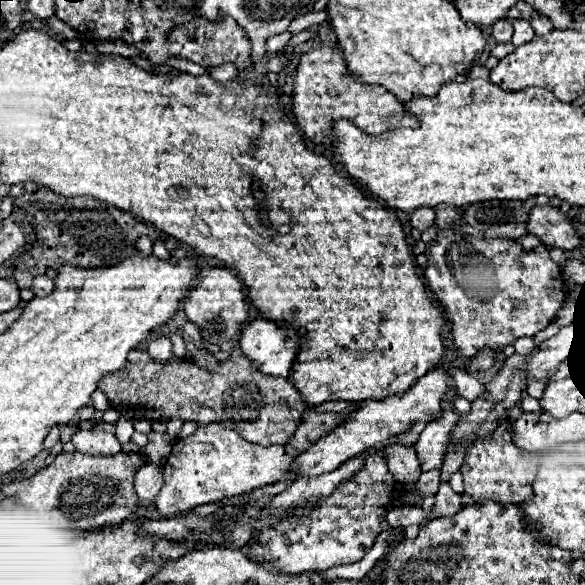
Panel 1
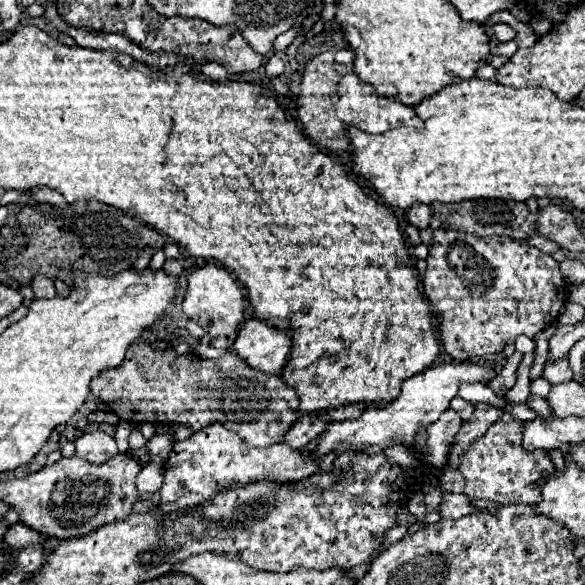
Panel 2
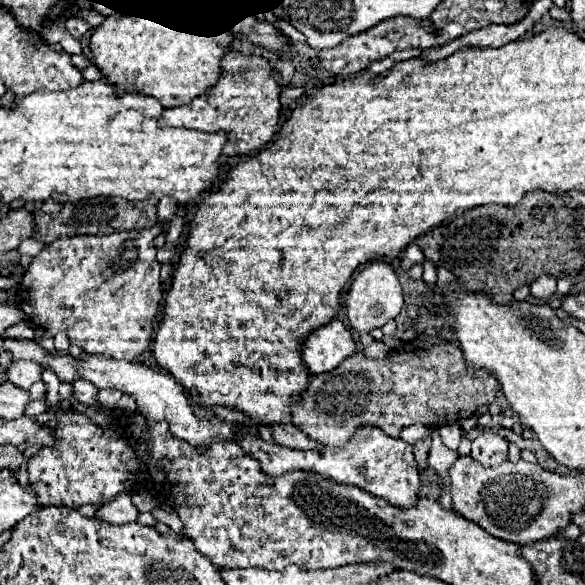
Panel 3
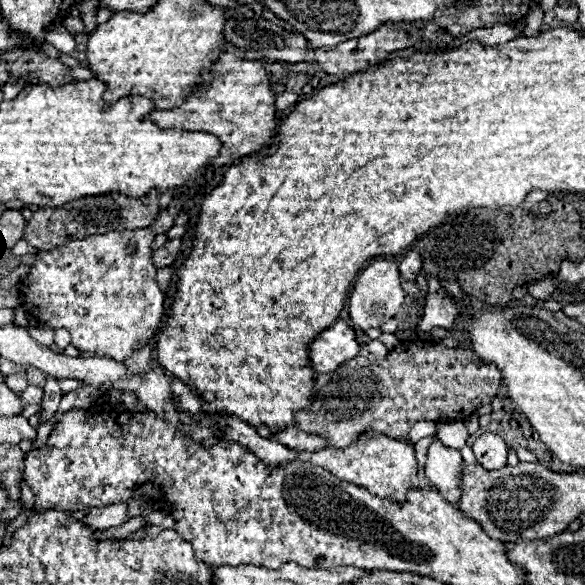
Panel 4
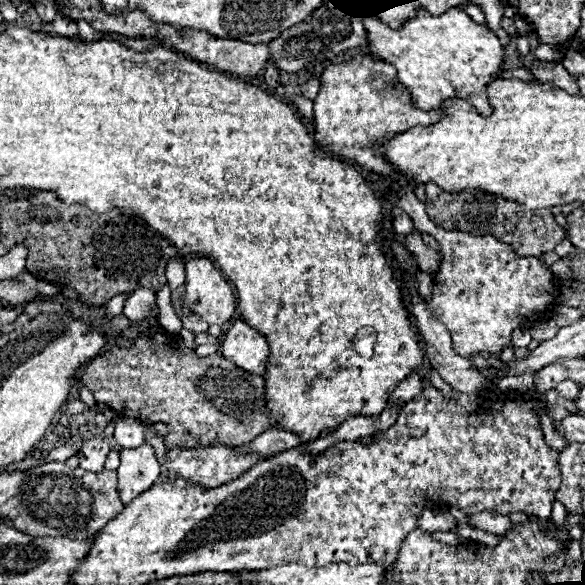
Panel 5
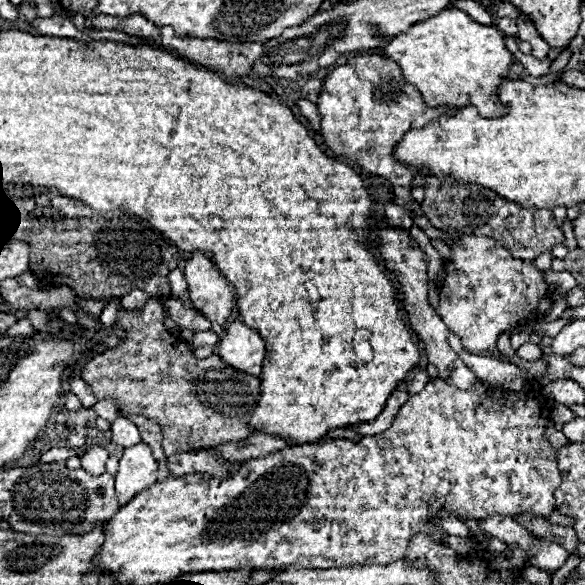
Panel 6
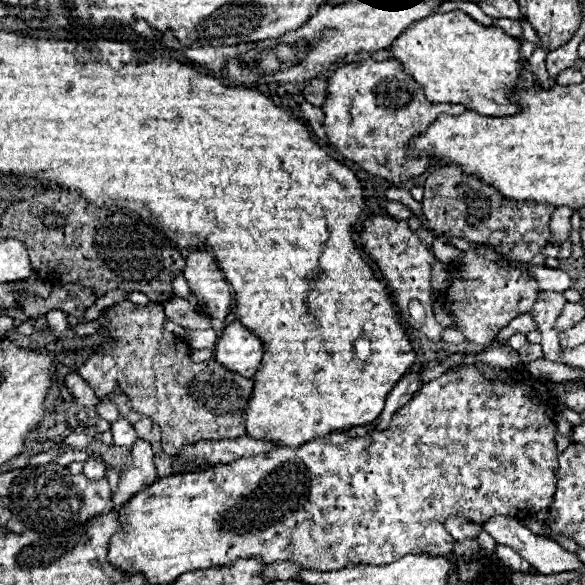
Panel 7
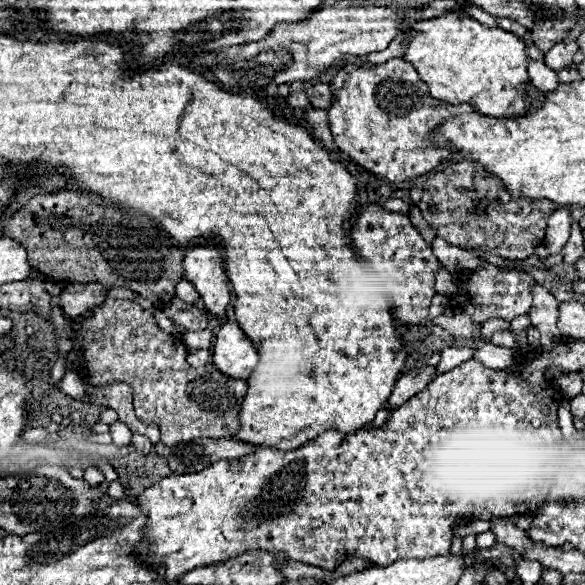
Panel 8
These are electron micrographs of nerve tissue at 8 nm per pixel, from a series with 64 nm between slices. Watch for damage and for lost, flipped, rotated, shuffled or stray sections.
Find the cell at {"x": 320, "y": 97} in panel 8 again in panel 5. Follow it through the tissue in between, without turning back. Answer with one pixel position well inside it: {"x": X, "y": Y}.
{"x": 311, "y": 90}

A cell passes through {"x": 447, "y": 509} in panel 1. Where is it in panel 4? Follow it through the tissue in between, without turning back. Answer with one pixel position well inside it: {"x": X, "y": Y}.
{"x": 103, "y": 518}

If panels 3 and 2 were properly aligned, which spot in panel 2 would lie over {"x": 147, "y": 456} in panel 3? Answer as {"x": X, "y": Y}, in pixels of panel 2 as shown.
{"x": 437, "y": 456}

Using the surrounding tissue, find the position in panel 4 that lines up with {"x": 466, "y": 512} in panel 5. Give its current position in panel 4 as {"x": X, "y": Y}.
{"x": 118, "y": 512}

